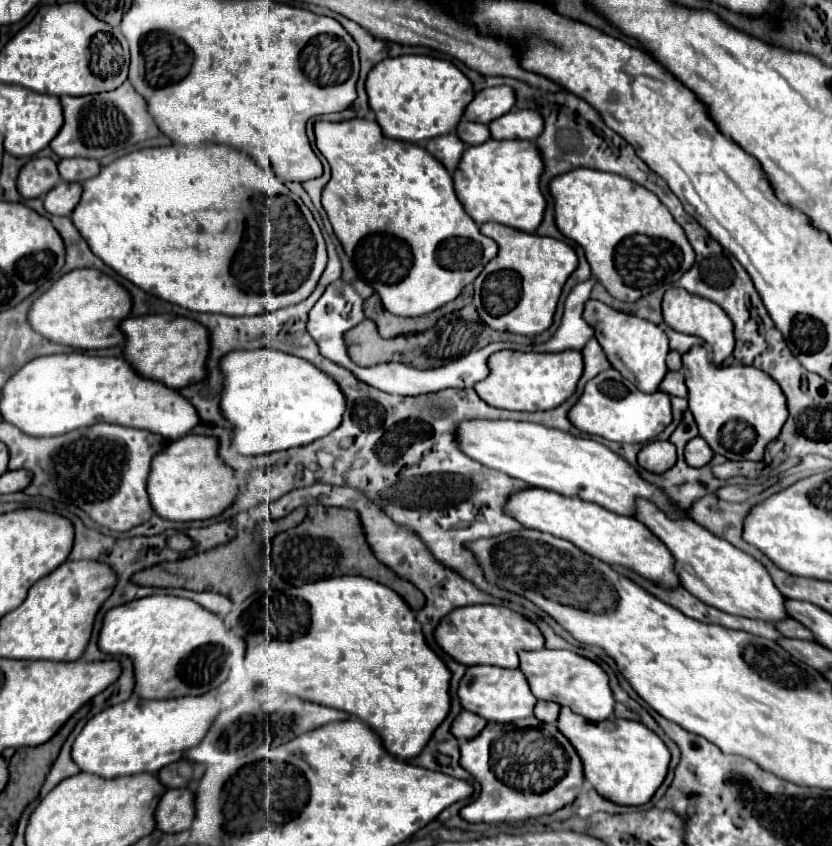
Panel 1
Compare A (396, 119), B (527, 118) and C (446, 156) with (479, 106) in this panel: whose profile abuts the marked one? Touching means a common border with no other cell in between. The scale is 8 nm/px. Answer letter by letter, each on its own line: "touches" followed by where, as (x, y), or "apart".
A: touches (468, 104)
B: touches (500, 116)
C: apart

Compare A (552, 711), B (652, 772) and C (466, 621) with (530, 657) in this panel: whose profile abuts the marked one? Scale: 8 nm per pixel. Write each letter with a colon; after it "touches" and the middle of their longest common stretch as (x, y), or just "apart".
A: touches (551, 700)
B: touches (584, 716)
C: touches (529, 650)

